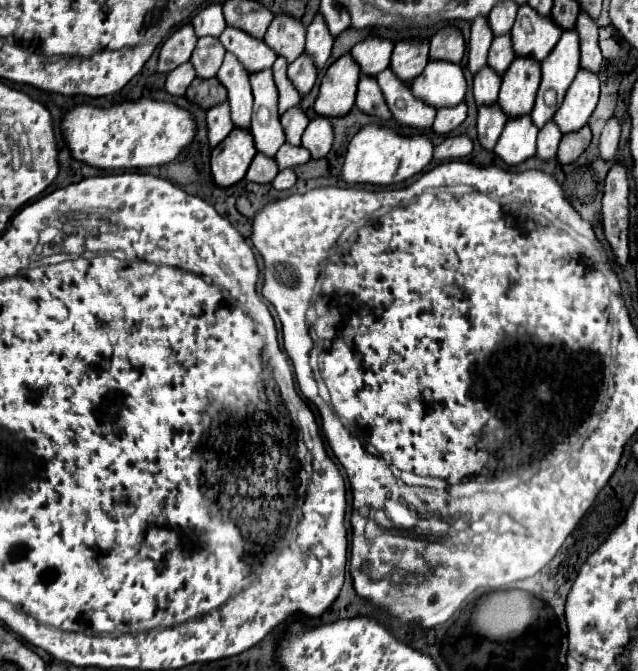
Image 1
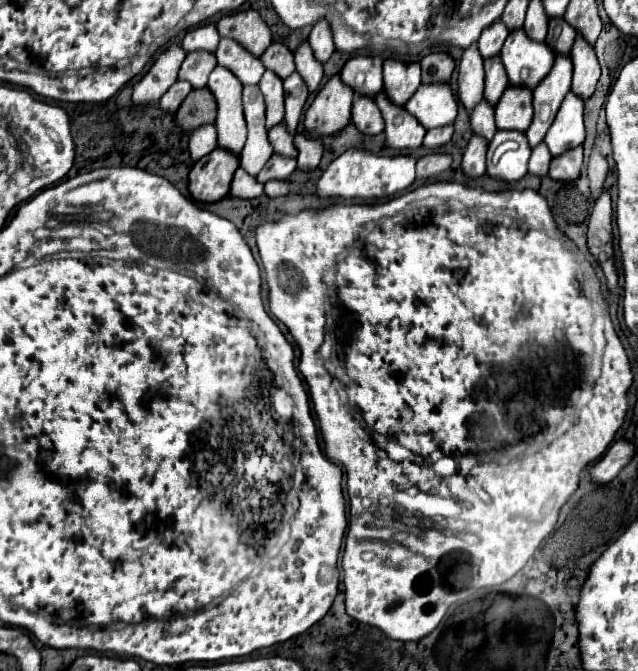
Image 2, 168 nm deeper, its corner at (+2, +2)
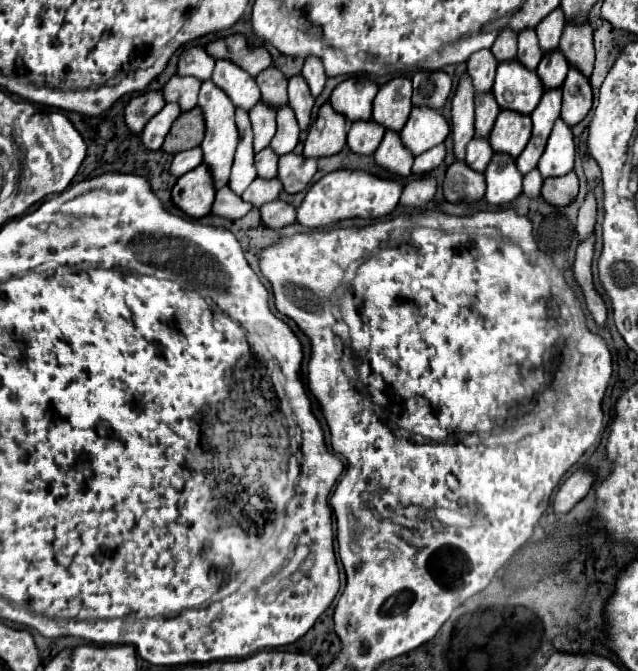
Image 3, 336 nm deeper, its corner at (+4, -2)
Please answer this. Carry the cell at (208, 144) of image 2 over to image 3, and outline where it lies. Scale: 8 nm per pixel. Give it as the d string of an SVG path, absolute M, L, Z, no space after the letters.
M199 148L179 152L179 154L173 156L173 162L171 162L171 170L169 170L169 174L175 176L175 178L179 178L179 176L187 174L189 170L197 168L201 162L203 162L203 158L201 158L201 154L199 154Z

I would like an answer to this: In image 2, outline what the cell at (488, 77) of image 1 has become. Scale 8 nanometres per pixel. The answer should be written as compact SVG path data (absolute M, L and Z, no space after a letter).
M483 98L471 112L471 126L473 126L473 134L485 136L487 140L493 138L493 134L497 132L495 126L495 108Z

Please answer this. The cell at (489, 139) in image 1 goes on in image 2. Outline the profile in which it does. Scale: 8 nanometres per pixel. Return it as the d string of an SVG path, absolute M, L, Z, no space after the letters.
M473 136L469 140L469 146L463 154L463 170L469 178L477 178L485 174L485 162L487 162L487 140L483 136Z

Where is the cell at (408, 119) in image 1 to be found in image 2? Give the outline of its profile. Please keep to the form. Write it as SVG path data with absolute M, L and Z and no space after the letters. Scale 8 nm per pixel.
M381 90L375 96L375 102L383 114L385 120L385 134L387 134L387 144L393 148L419 148L423 144L425 128L413 118L405 106L395 106L385 90Z

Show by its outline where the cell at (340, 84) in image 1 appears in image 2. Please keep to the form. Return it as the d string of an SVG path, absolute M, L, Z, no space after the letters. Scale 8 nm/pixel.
M339 74L331 76L331 80L317 92L315 100L307 108L307 112L305 112L305 128L315 136L325 136L325 134L333 134L333 132L343 130L347 126L347 122L351 120L353 96L355 96L355 92L339 78Z

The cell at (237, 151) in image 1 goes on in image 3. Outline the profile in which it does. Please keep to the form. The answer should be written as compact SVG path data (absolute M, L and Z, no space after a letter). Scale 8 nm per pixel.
M197 166L177 180L171 190L171 202L191 218L203 218L211 210L215 188L207 166Z

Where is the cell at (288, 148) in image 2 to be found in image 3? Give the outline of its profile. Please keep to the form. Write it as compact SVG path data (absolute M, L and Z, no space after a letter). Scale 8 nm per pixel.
M271 148L261 150L259 154L255 154L255 168L257 168L257 176L263 180L275 178L275 162L279 160L277 154L271 154Z

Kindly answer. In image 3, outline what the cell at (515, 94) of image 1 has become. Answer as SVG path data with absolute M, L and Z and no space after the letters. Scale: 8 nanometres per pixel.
M503 110L489 134L489 144L497 154L509 154L517 158L527 146L531 136L531 118L511 110Z

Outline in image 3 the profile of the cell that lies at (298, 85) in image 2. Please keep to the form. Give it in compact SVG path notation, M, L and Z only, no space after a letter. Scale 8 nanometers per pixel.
M289 106L277 110L277 134L271 140L271 150L277 156L293 152L299 142L299 126L295 126L295 114L291 114Z

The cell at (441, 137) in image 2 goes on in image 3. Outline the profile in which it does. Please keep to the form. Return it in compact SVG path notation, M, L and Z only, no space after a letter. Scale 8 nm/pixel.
M439 144L439 146L435 146L435 150L429 150L427 154L421 154L419 158L415 158L411 172L417 176L427 174L427 172L435 170L443 162L443 158L445 158L445 146Z

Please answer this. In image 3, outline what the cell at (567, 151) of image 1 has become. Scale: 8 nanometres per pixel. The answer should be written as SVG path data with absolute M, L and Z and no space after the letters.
M571 172L563 178L551 178L551 180L547 178L543 182L541 196L547 204L563 208L563 206L569 206L575 200L577 190L579 190L579 180L577 180L575 172Z

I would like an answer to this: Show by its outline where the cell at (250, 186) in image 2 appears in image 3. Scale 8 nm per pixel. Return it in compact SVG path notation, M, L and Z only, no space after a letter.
M223 186L223 190L219 190L215 194L211 214L229 218L229 220L237 220L237 218L243 218L249 210L251 210L251 206L247 206L247 202L243 202L241 196L231 194L231 190L227 190L227 186Z

